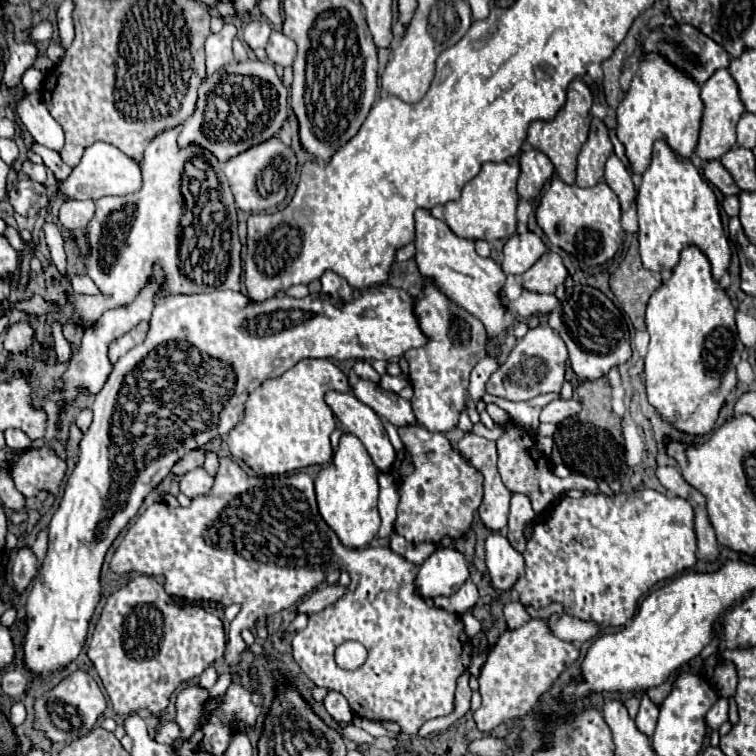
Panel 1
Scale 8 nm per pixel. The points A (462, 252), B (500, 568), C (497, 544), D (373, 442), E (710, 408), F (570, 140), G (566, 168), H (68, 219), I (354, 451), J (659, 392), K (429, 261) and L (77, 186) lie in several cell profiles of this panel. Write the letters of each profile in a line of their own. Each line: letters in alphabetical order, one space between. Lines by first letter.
A K
B C
D
E J
F G
H
I
L

